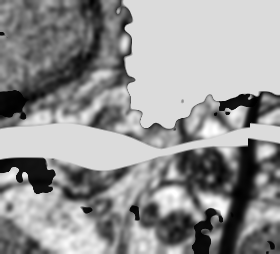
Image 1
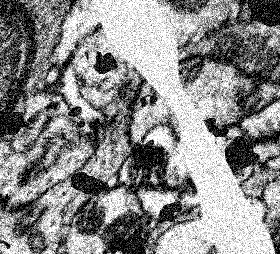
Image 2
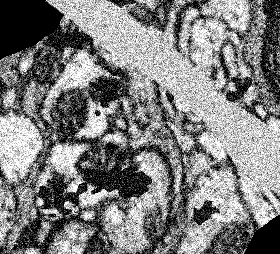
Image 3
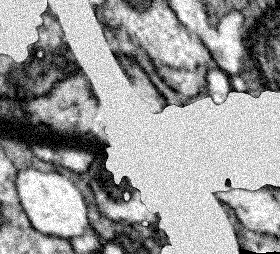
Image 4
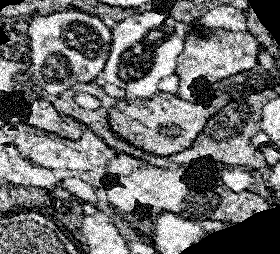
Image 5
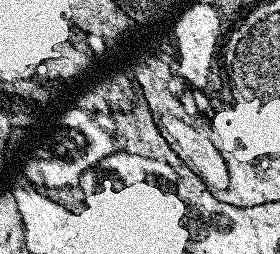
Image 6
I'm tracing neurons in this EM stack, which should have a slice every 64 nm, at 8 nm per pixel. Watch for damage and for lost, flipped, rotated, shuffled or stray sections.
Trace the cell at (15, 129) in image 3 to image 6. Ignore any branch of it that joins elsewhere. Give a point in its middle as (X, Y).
(52, 231)

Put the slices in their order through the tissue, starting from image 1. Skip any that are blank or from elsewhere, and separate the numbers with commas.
1, 2, 3, 4, 5, 6

